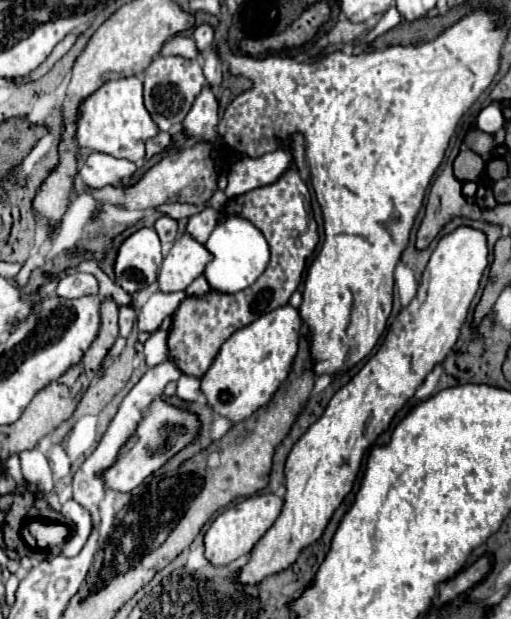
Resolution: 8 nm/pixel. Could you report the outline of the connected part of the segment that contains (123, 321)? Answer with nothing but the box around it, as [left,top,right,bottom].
[118,293,138,337]

